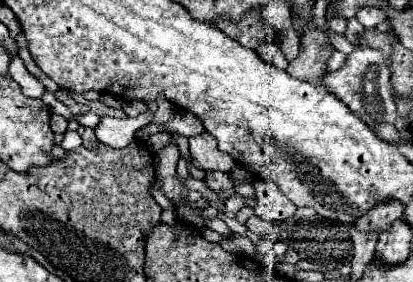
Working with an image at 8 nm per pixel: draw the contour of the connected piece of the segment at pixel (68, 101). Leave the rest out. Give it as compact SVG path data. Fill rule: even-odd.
M62 88L58 90L56 98L58 98L60 102L64 102L66 108L68 108L74 116L80 116L80 114L86 114L86 112L88 112L88 106L86 106L86 104L78 104L78 102L72 98L72 94L66 94L66 90L62 90Z

